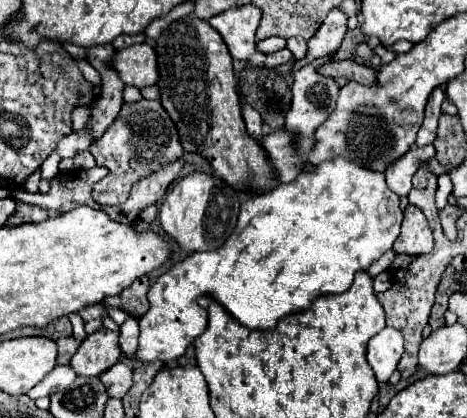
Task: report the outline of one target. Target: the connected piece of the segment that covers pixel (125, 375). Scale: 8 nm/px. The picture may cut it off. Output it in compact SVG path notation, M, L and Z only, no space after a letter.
M118 361L114 367L110 367L106 373L102 373L100 379L104 381L110 397L122 399L128 393L128 389L132 387L132 369L126 367L122 361Z

